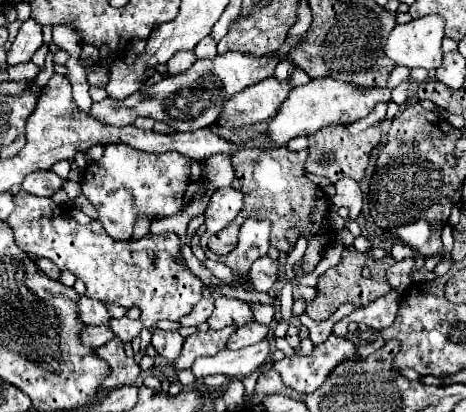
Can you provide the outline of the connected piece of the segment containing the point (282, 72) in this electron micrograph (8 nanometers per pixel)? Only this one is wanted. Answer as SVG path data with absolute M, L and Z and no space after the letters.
M288 57L284 61L278 63L275 69L274 77L277 78L279 81L283 81L290 77L292 71L295 69L294 63Z

